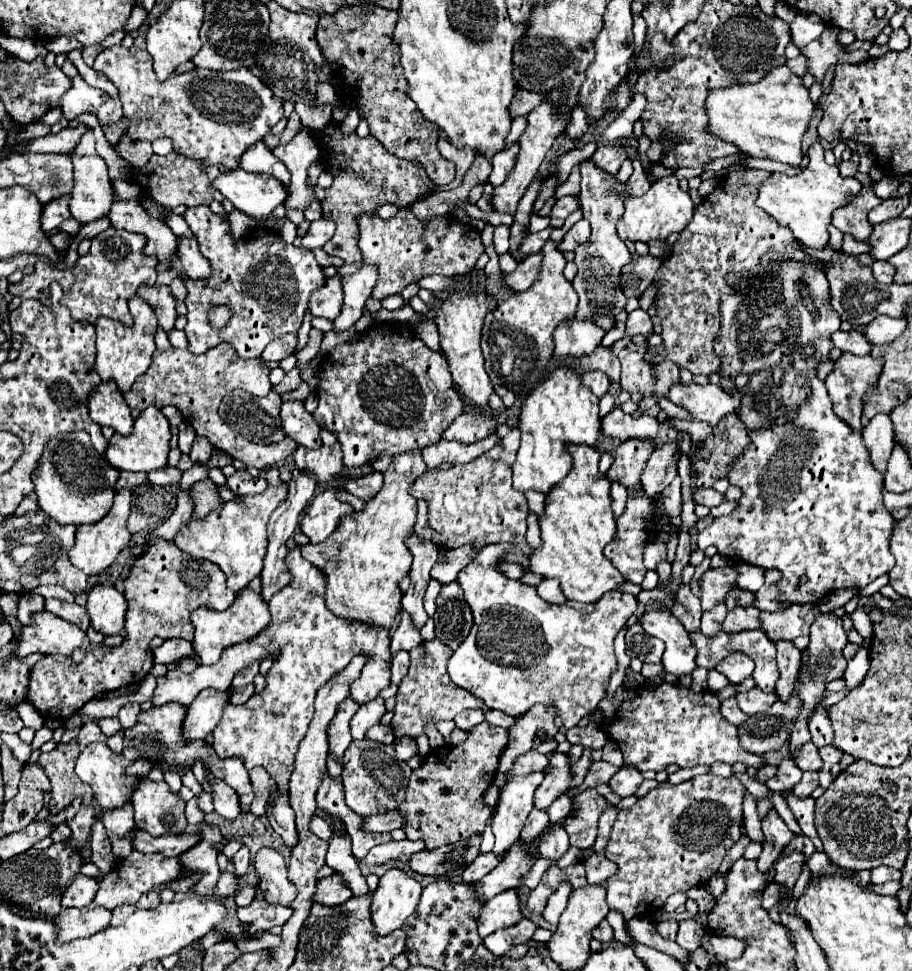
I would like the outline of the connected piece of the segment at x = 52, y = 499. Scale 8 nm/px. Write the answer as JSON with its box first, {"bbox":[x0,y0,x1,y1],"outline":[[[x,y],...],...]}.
{"bbox":[32,432,118,524],"outline":[[[70,432],[60,438],[52,438],[40,458],[38,468],[32,472],[34,492],[38,506],[58,524],[94,524],[108,514],[114,500],[114,484],[118,480],[116,468],[102,458],[90,444],[88,432]]]}

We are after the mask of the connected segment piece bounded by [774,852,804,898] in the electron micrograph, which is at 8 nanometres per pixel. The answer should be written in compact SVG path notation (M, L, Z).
M794 852L786 858L780 858L776 862L776 882L782 884L786 888L788 898L792 898L792 886L796 884L800 872L802 872L802 864L804 864L804 854L802 852Z

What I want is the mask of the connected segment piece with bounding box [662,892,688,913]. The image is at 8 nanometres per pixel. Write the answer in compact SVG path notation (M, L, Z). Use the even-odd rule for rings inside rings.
M679 892L679 893L673 894L666 900L662 909L666 913L674 912L679 906L684 905L687 899L688 898L685 893Z

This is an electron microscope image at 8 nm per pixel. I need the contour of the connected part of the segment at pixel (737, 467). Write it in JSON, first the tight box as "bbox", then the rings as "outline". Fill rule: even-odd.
{"bbox":[698,382,895,604],"outline":[[[810,382],[812,396],[800,406],[798,418],[782,426],[770,426],[750,432],[752,444],[738,458],[728,474],[730,484],[742,488],[742,498],[732,514],[720,516],[712,526],[698,532],[698,548],[716,546],[726,558],[740,558],[764,570],[778,568],[782,572],[780,600],[784,604],[818,604],[824,594],[838,588],[864,588],[878,576],[888,574],[895,564],[889,550],[894,527],[892,515],[882,504],[883,476],[870,464],[862,436],[854,432],[832,412],[832,400],[824,382]],[[800,586],[796,592],[794,588]]]}

